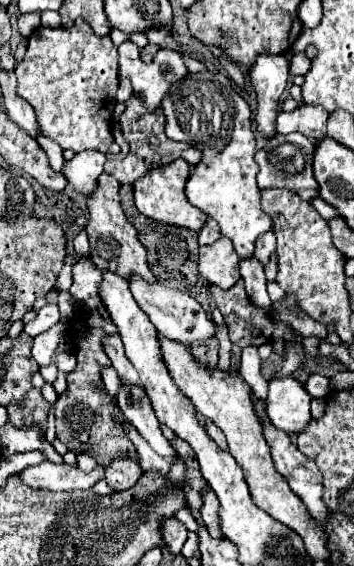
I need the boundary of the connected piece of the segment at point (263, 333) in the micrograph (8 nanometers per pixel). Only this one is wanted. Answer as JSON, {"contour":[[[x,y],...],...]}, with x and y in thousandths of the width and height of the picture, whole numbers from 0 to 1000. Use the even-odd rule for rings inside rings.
{"contour":[[[672,495],[650,512],[627,512],[599,502],[593,519],[638,565],[655,608],[695,615],[768,601],[774,569],[751,551],[706,537],[684,495]]]}

